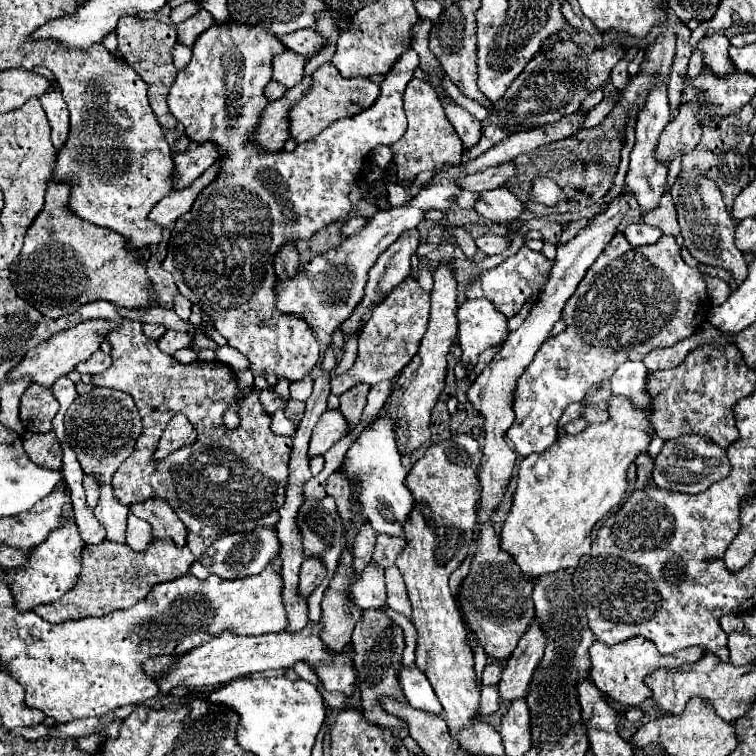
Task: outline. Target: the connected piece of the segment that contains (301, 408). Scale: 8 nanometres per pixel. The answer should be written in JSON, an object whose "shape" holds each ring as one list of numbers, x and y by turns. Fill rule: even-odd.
{"shape":[[289,400,283,412,285,412,285,416,287,416,291,422,299,422,299,420,303,418,303,412,305,412,305,402]]}

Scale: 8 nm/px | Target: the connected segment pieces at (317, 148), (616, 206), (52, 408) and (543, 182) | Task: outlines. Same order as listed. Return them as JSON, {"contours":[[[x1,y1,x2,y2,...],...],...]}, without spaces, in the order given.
{"contours":[[[231,20,223,30,205,30,193,46,193,58,187,68,177,72,177,78,169,90,167,104,171,114,185,126,185,134,197,142,211,142,219,148,219,176,197,196,191,210,177,218,171,230,167,256,161,262,163,270,171,272,179,292,197,304,213,322,217,332,227,338,227,344,237,348,251,362,255,376,269,372,273,376,283,376,287,380,301,380,307,376,319,360,319,342,313,338,305,320,297,316,287,316,275,308,275,284,277,276,273,270,273,260,289,238,309,240,315,232,327,224,347,218,351,212,349,192,351,186,361,180,367,166,369,150,379,144,395,144,407,129,407,119,403,109,403,90,413,78,413,70,419,66,419,56,415,50,407,50,391,68,387,78,379,84,381,96,375,104,353,118,341,118,333,122,325,134,319,134,293,152,255,152,247,148,247,132,255,132,259,116,267,104,265,86,271,82,271,60,275,54,283,52,277,36,271,36,265,28,255,28,249,24,239,24]],[[619,194,609,204,609,208,603,214,595,216,593,222,587,224,581,232,577,232,577,236,573,240,569,240,567,244,557,244,557,258,551,268,551,276,543,288,543,294,539,294,535,306,531,308,529,316,525,318,525,322,517,330,509,332,509,336,501,344,501,350,497,352,495,360,491,360,491,364,487,364,487,368,483,368,483,372,473,380,473,384,467,392,467,398,473,404,473,408,485,418,485,448,483,448,483,460,481,460,481,468,479,468,479,480,481,480,483,490,481,490,481,500,479,500,479,510,477,510,477,516,479,516,477,524,483,524,485,520,489,520,491,514,495,512,495,508,499,506,499,502,503,498,503,490,505,490,505,486,511,478,511,470,515,466,517,454,505,442,505,432,511,426,511,422,515,420,515,412,511,408,511,390,515,390,515,380,519,380,519,376,525,372,525,368,533,360,535,352,539,350,539,346,549,338,553,324,561,318,561,310,563,310,565,302,571,298,577,284,583,280,587,268,597,260,597,256,603,252,603,248,611,242,611,236,615,236,621,220,627,216,629,210,631,210,631,206,629,206,627,194]],[[31,384,21,396,19,418,29,432,49,432,51,420,59,412,59,402,53,398,51,390,43,390,37,384]],[[539,176,533,180,533,186,529,190,529,200,555,208,555,204,559,202,559,198,563,196,563,188,559,188,559,184,555,184,555,180,547,178,547,176]]]}

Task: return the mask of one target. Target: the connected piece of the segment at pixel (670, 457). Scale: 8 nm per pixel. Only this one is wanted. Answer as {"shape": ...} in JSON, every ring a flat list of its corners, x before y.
{"shape":[[691,434,667,440,655,460,653,468,653,482,657,488,665,488,671,492,685,492,685,494,699,494,707,490,711,484,727,478,731,474,731,464,723,448,719,444,707,440,705,436]]}

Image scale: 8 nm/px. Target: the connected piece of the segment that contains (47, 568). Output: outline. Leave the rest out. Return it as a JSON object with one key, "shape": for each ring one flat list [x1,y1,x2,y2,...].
{"shape":[[67,520,59,530,51,532,39,548,27,552,27,568,7,568,3,570,3,584,11,590,11,596,15,600,15,608,19,612,35,610,39,604,51,604,53,600,59,600,63,594,67,594,81,572,81,550,83,540,79,536,77,526]]}

